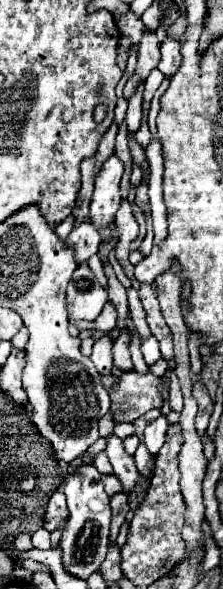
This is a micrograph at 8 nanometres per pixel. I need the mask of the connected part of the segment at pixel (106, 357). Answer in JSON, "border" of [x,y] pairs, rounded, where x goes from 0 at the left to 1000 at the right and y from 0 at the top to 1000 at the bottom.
{"border":[[[462,570],[462,574],[426,577],[417,601],[408,601],[408,615],[426,618],[426,625],[444,628],[444,635],[498,638],[498,618],[507,618],[498,591],[507,591],[507,581],[498,581],[489,570]]]}

